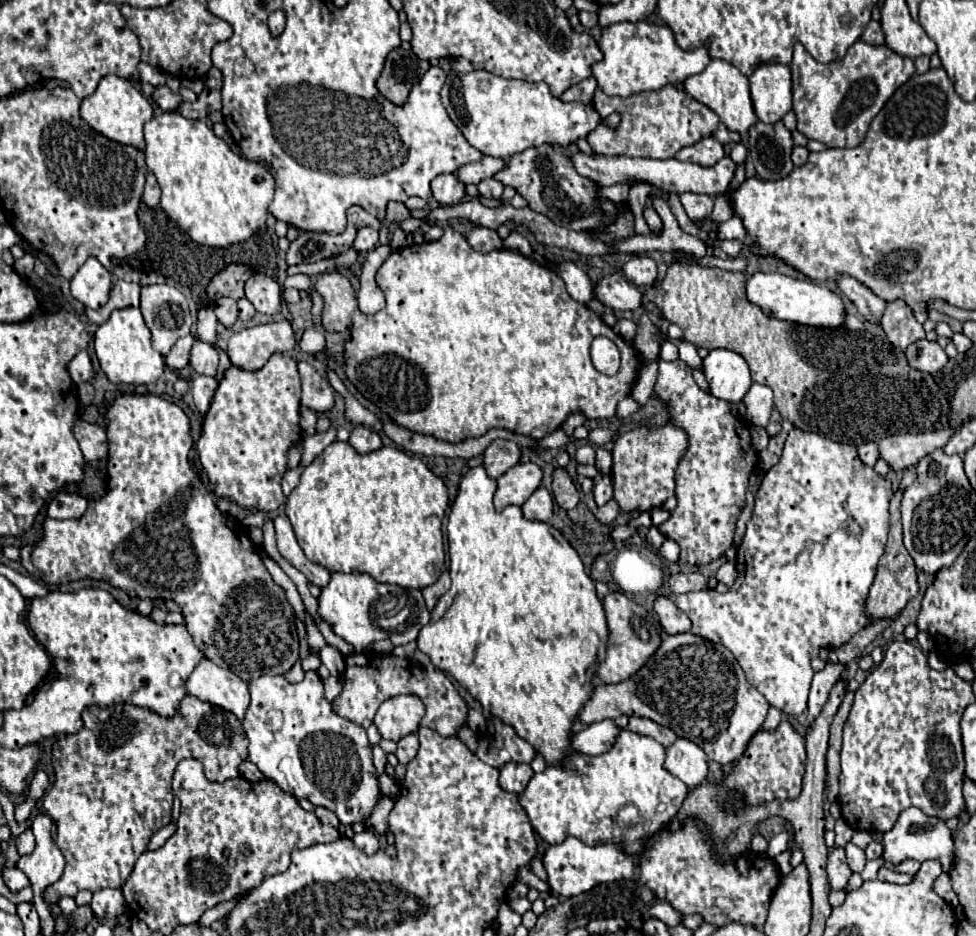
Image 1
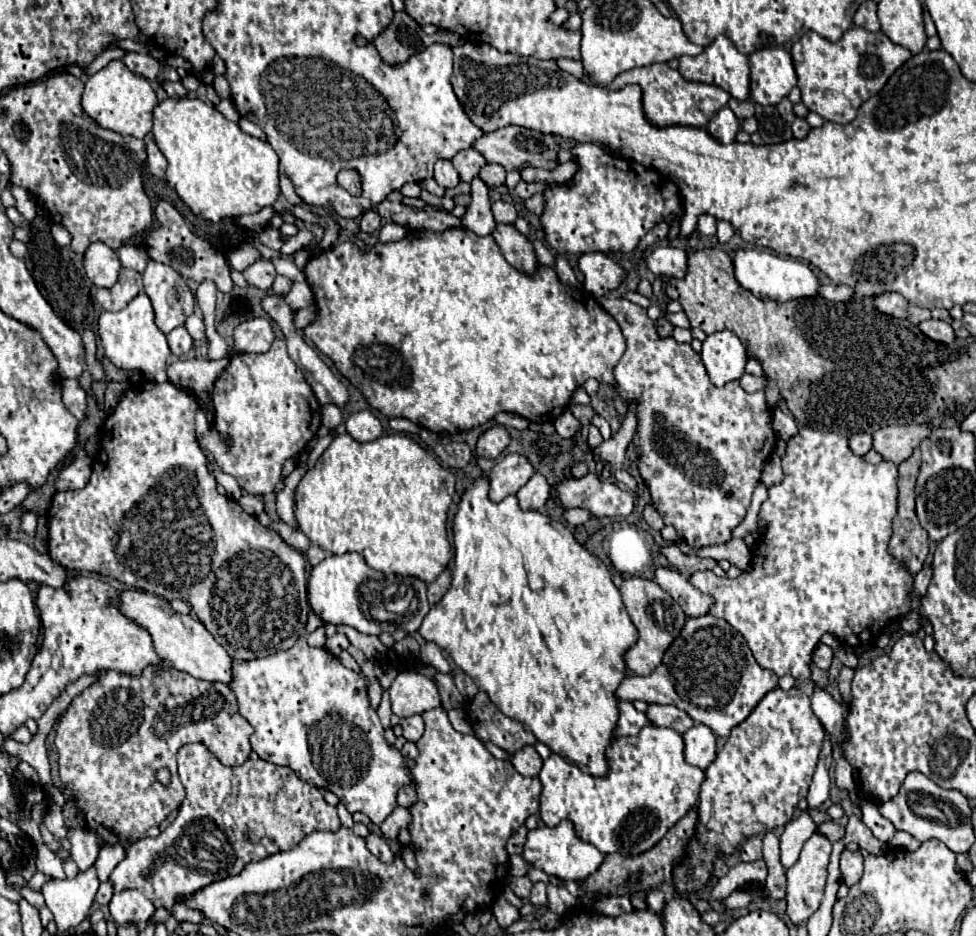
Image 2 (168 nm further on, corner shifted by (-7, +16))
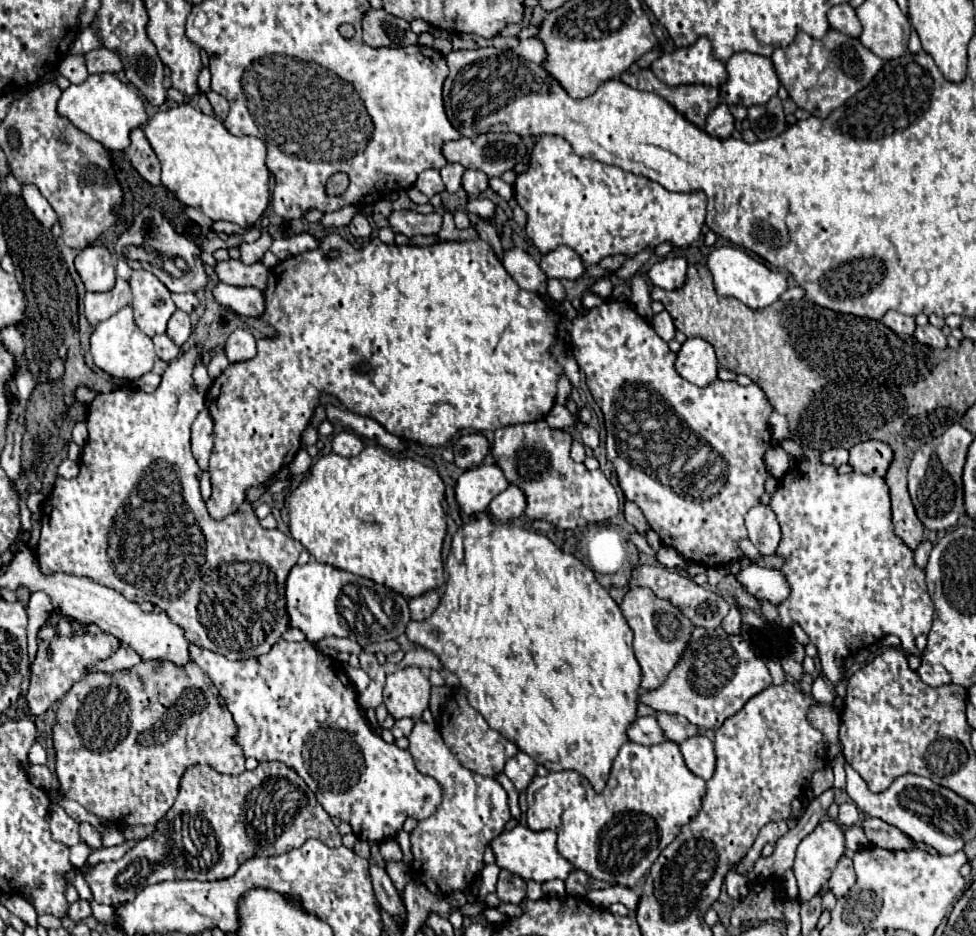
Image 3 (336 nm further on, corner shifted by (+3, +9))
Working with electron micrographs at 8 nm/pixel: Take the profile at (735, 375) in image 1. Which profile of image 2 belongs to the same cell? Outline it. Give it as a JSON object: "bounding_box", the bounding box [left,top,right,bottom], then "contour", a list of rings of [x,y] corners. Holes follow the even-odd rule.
{"bounding_box":[700,330,748,386],"contour":[[[730,330],[708,334],[702,342],[700,358],[714,386],[738,380],[744,374],[744,364],[748,360],[746,348]]]}

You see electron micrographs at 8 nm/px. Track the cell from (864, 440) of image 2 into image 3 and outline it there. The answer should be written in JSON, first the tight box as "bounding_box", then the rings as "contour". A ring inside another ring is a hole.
{"bounding_box":[822,447,848,467],"contour":[[[838,447],[838,449],[830,449],[830,451],[822,453],[822,461],[840,467],[842,463],[848,463],[848,449],[842,449],[842,447]]]}

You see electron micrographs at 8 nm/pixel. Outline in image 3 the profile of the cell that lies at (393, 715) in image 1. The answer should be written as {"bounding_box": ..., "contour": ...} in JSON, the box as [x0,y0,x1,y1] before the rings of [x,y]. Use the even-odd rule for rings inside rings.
{"bounding_box":[384,667,430,719],"contour":[[[404,667],[386,677],[384,705],[394,719],[420,719],[428,701],[430,681],[418,667]]]}

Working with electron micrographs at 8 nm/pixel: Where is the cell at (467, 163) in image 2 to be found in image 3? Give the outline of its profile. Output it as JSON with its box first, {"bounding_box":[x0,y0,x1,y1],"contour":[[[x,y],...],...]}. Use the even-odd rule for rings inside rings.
{"bounding_box":[440,163,466,193],"contour":[[[448,163],[446,167],[440,169],[442,181],[444,181],[448,193],[456,193],[462,187],[462,175],[464,175],[464,171],[466,169],[460,163]]]}

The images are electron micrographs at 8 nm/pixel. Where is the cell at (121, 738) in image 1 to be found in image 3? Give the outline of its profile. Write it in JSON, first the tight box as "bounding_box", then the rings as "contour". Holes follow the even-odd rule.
{"bounding_box":[52,661,244,827],"contour":[[[142,661],[134,665],[132,669],[122,669],[116,673],[90,673],[82,681],[74,683],[74,687],[64,695],[58,711],[56,711],[56,721],[52,729],[52,741],[54,741],[54,751],[56,751],[56,775],[60,781],[60,789],[74,801],[78,801],[88,813],[104,819],[108,825],[122,827],[122,825],[156,825],[168,809],[174,805],[180,777],[186,767],[192,765],[210,765],[218,773],[226,775],[238,775],[244,771],[244,751],[236,743],[236,733],[238,727],[230,715],[230,711],[224,705],[224,699],[216,691],[214,683],[206,673],[200,671],[198,665],[190,663],[186,667],[174,667],[172,663],[154,663],[154,661]]]}

